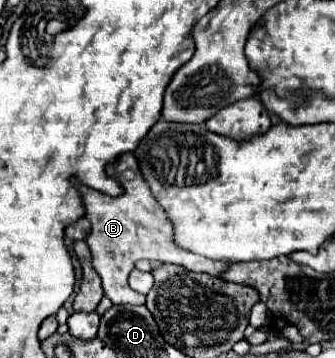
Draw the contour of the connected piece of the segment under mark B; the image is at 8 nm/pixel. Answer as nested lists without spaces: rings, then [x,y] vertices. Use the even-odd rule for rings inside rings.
[[[131,152],[123,154],[117,160],[117,166],[109,166],[107,172],[123,186],[125,194],[111,198],[89,188],[81,188],[81,194],[87,210],[85,216],[93,226],[91,234],[87,236],[87,244],[93,254],[93,268],[101,276],[105,296],[113,304],[145,304],[145,296],[131,290],[127,284],[129,272],[135,268],[135,262],[141,258],[165,260],[167,264],[177,264],[193,272],[207,272],[211,276],[221,276],[229,268],[229,262],[201,258],[189,250],[183,250],[173,242],[173,224],[169,222],[165,210],[157,206],[157,200],[153,198],[149,184],[145,182],[137,166],[137,158]]]

